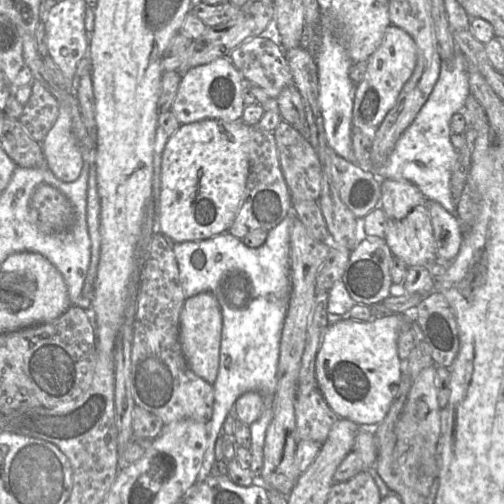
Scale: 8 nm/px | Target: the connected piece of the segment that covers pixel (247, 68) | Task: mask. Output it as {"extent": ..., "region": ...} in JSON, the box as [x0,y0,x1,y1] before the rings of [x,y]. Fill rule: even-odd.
{"extent":[228,37,293,99],"region":[[[253,37],[231,51],[228,59],[244,81],[251,82],[276,99],[293,78],[284,50],[275,37]]]}

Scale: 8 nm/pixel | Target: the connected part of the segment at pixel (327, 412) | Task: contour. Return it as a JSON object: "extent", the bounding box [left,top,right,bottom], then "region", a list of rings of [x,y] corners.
{"extent":[295,388,339,444],"region":[[[318,388],[309,394],[296,393],[295,418],[296,442],[312,440],[320,444],[326,441],[332,426],[339,419]]]}

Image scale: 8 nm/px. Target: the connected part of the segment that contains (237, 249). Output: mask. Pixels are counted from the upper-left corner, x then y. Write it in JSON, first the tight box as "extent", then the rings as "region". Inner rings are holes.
{"extent":[173,212,294,483],"region":[[[290,212],[277,226],[270,229],[265,242],[257,248],[246,246],[242,239],[229,233],[204,240],[173,243],[185,298],[201,292],[210,292],[217,299],[222,313],[219,371],[213,384],[213,413],[207,424],[208,444],[196,483],[201,483],[210,475],[211,468],[216,462],[216,441],[226,417],[233,411],[236,400],[246,392],[258,392],[271,403],[276,393],[280,339],[290,299],[290,231],[293,216],[294,213]]]}

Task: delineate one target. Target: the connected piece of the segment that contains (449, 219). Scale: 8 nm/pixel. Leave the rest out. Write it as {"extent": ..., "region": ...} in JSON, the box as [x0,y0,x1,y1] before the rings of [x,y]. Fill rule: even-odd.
{"extent":[428,200,463,261],"region":[[[428,200],[437,257],[454,261],[461,248],[463,231],[455,213],[450,213],[438,202]]]}

